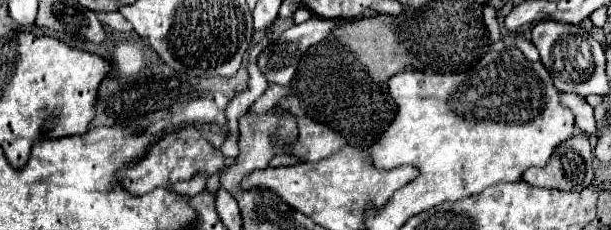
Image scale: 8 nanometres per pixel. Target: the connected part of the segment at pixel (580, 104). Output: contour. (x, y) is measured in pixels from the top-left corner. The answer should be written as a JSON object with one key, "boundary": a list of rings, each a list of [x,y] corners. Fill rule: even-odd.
{"boundary":[[[559,93],[561,95],[561,103],[569,105],[569,109],[575,115],[575,125],[583,131],[583,133],[595,133],[595,119],[593,119],[593,107],[579,95],[567,95],[567,93]]]}

